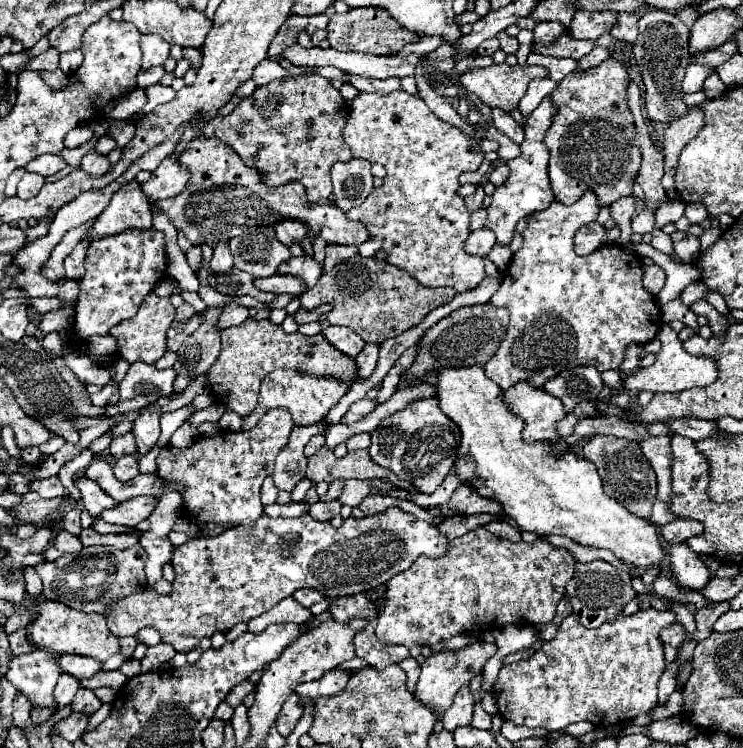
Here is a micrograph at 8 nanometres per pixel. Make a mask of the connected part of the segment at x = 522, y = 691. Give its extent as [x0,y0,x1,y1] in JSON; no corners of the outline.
[492,608,674,732]

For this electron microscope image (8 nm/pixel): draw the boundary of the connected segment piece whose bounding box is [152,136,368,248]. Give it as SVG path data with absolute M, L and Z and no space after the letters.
M194 138L180 156L180 166L190 174L188 186L178 196L156 200L152 214L166 214L174 228L182 232L192 244L216 248L216 242L228 242L248 228L276 226L280 218L296 218L310 226L310 234L322 236L328 244L362 244L368 240L368 230L362 222L350 222L338 206L310 204L300 182L286 182L284 186L264 186L258 170L240 162L238 154L218 138Z

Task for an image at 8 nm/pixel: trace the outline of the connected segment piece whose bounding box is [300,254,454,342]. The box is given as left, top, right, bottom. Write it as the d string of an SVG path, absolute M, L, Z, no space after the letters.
M356 254L356 258L350 258L348 262L336 264L330 272L324 272L320 276L318 284L312 290L300 294L300 302L302 302L304 310L312 310L312 308L322 306L322 304L332 306L332 310L328 312L328 322L352 328L364 342L384 342L388 338L400 336L402 332L410 330L412 326L418 326L434 308L450 302L452 298L454 298L452 288L428 288L428 286L422 286L414 278L408 278L408 274L404 274L396 266L392 266L388 262L380 262L380 260L372 258L372 256L364 258L360 254Z

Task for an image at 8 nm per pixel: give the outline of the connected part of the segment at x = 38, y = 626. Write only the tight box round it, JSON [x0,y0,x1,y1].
[30,600,120,660]

